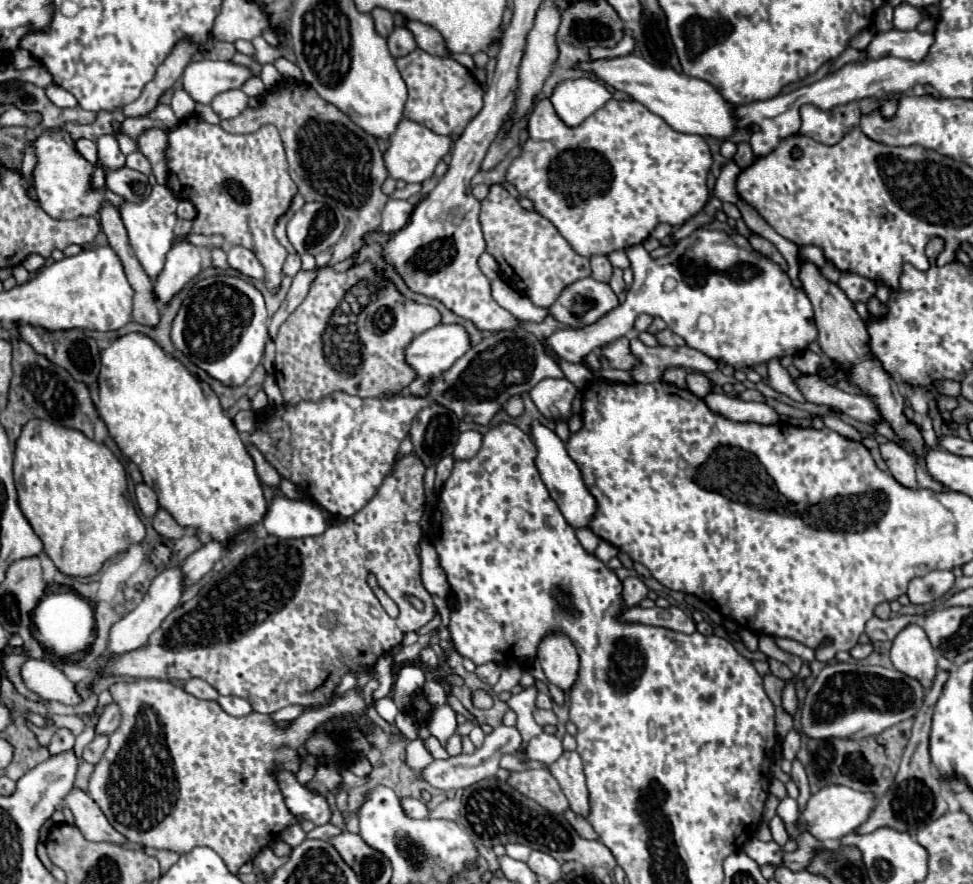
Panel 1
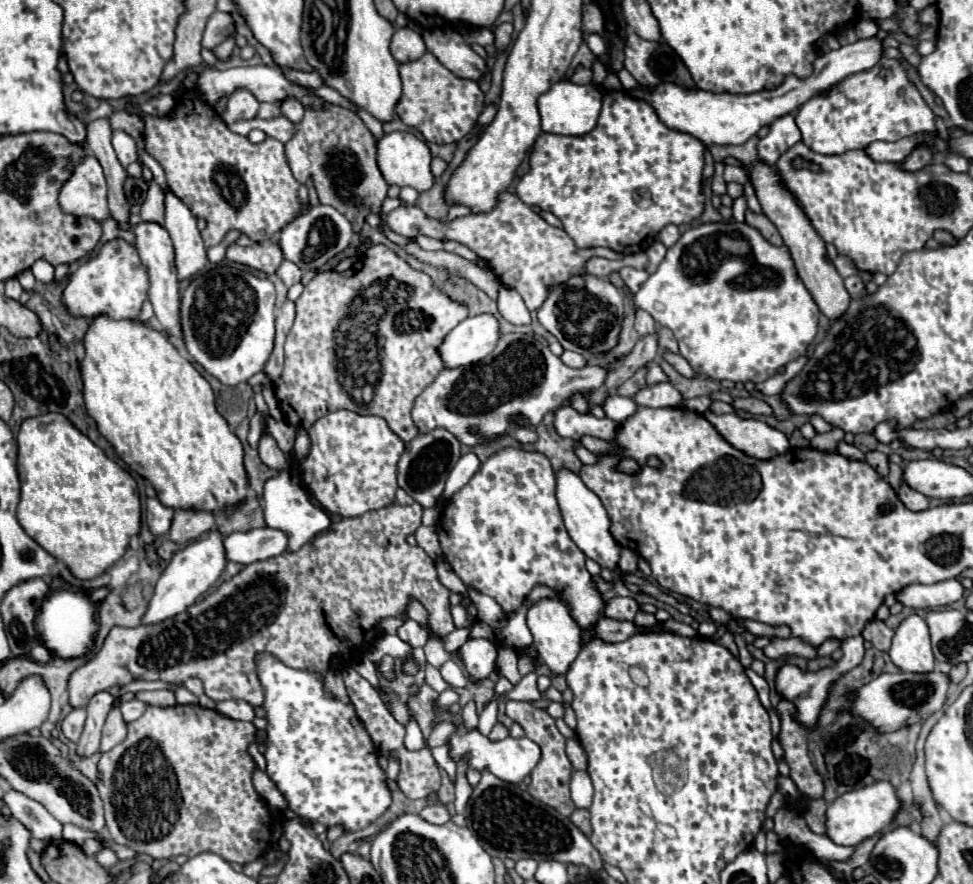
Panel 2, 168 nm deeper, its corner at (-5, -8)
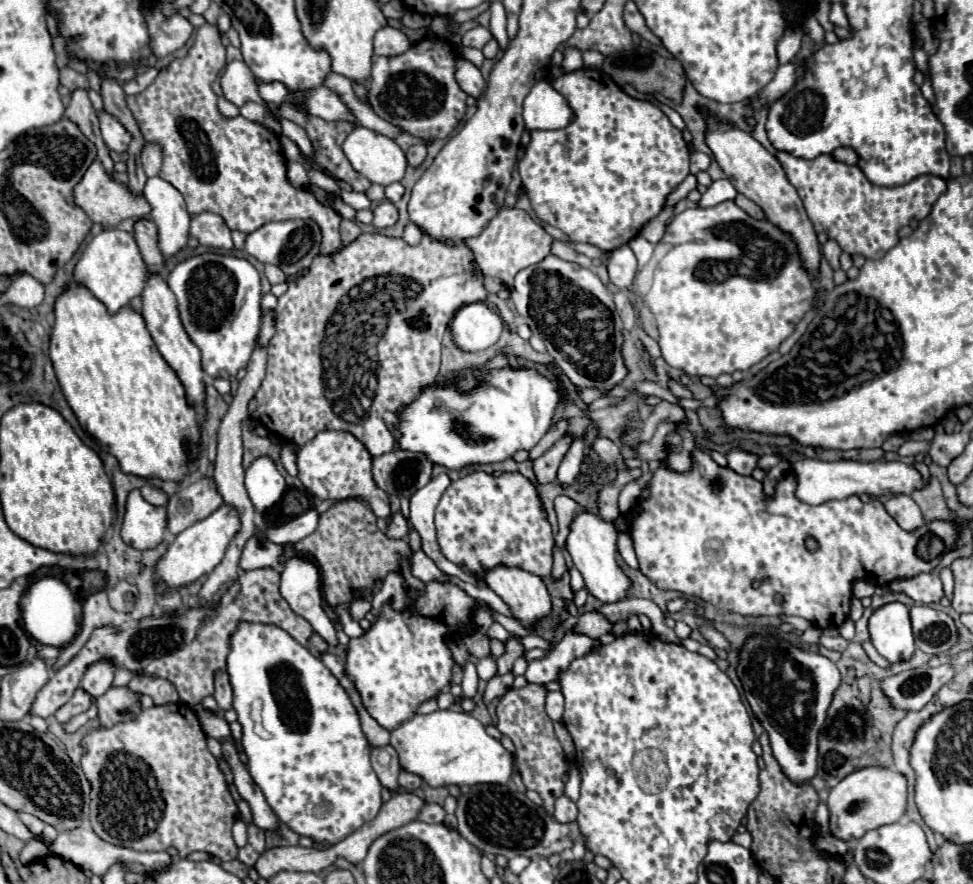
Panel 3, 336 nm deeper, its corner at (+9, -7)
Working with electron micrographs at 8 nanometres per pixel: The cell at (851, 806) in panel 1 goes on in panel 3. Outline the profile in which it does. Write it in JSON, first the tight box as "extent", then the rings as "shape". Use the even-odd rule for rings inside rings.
{"extent":[828,767,906,841],"shape":[[[864,767],[842,779],[828,795],[830,811],[830,831],[836,839],[852,841],[860,839],[864,833],[878,829],[880,825],[896,823],[906,811],[906,779],[882,767]]]}

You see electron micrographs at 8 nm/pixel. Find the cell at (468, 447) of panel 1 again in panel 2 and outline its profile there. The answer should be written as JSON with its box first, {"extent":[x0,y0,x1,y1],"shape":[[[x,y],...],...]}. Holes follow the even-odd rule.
{"extent":[442,454,480,500],"shape":[[[474,454],[462,456],[458,460],[458,464],[452,468],[452,472],[450,472],[448,480],[446,480],[446,488],[444,488],[442,498],[444,500],[450,500],[476,474],[478,468],[480,468],[480,462],[478,462],[478,458]]]}

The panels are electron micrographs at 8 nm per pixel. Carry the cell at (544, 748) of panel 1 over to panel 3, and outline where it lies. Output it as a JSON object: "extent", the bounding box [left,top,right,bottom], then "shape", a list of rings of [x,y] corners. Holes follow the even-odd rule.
{"extent":[390,709,514,787],"shape":[[[438,709],[428,715],[414,715],[392,731],[390,745],[398,751],[400,767],[420,775],[432,787],[476,783],[506,785],[514,769],[514,753],[510,753],[498,739],[490,737],[484,731],[484,725],[464,711]]]}

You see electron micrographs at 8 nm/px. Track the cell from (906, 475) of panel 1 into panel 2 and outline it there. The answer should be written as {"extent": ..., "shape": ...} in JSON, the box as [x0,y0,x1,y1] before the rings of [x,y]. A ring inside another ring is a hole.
{"extent":[898,484,928,512],"shape":[[[900,484],[900,492],[898,492],[898,498],[902,500],[902,504],[912,510],[912,512],[922,512],[928,508],[928,498],[922,496],[920,492],[908,488],[906,484]]]}

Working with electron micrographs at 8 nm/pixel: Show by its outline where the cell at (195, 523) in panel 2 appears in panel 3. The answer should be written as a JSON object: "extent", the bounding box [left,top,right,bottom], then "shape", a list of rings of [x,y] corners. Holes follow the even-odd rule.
{"extent":[166,477,222,535],"shape":[[[204,477],[168,499],[168,505],[166,505],[168,531],[172,535],[178,535],[192,523],[212,515],[220,505],[222,505],[222,499],[212,479]]]}

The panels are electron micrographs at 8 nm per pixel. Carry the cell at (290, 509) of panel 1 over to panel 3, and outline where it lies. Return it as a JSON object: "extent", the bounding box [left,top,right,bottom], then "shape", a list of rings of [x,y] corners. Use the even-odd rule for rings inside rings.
{"extent":[246,457,286,515],"shape":[[[258,457],[246,469],[246,491],[260,515],[272,515],[286,491],[286,481],[270,457]]]}

